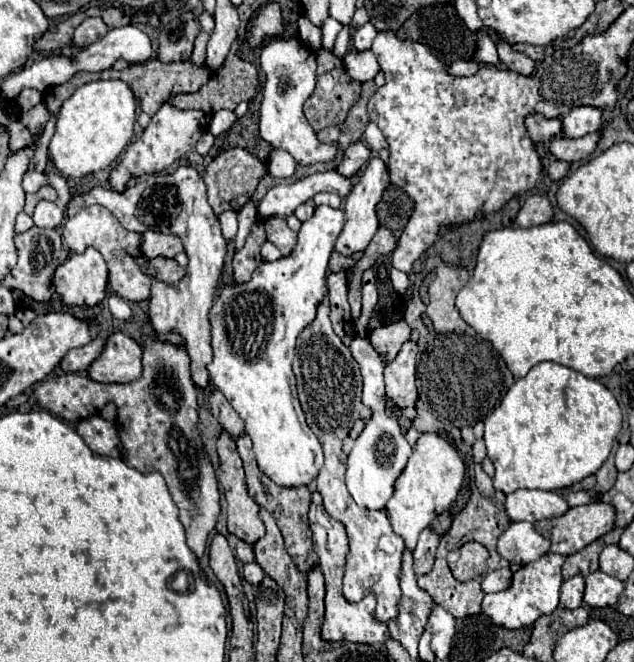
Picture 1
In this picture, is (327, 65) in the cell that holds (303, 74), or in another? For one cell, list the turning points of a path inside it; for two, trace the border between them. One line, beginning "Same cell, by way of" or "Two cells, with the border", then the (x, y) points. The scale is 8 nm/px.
Two cells, with the border (315, 51), (317, 61), (316, 86), (312, 96), (304, 103), (303, 110), (312, 129), (317, 132)

